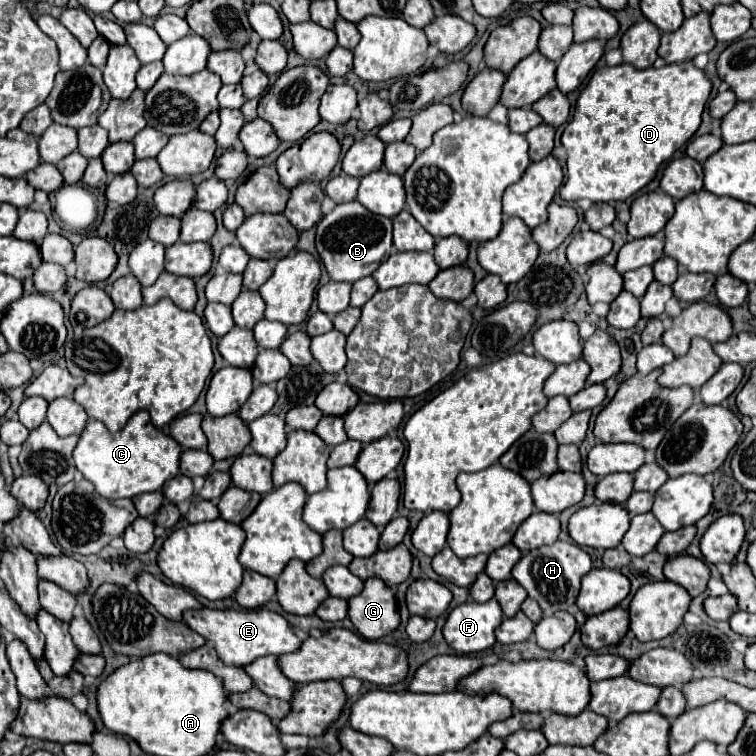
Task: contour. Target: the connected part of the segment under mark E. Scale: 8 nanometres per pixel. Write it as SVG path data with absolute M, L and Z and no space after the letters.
M190 609L182 615L184 623L202 635L206 641L214 643L214 649L218 651L218 657L226 665L244 667L252 663L256 657L262 655L282 655L282 653L294 653L300 647L300 639L290 631L290 623L268 609L254 609L254 611L234 611L234 609Z

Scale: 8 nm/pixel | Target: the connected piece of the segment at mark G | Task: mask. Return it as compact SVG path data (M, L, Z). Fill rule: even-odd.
M382 579L364 581L364 591L348 599L348 617L366 639L390 635L400 625L396 597Z

